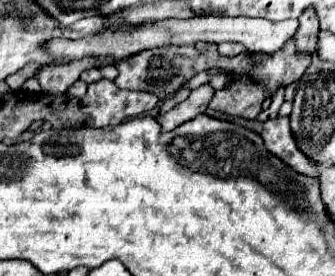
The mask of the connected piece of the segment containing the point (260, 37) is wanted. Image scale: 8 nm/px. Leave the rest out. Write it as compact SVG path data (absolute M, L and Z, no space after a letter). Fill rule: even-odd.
M191 17L191 19L163 19L153 23L143 25L141 29L133 31L107 31L95 37L83 37L83 39L53 39L47 43L47 49L51 49L53 57L67 57L69 61L83 59L87 55L99 57L99 67L107 63L115 63L123 57L135 55L145 49L155 49L163 45L195 45L197 41L207 41L207 43L223 43L223 41L235 41L241 43L247 51L251 53L275 53L279 51L287 41L295 37L299 29L299 21L289 19L289 21L267 21L267 19L247 19L247 17Z

